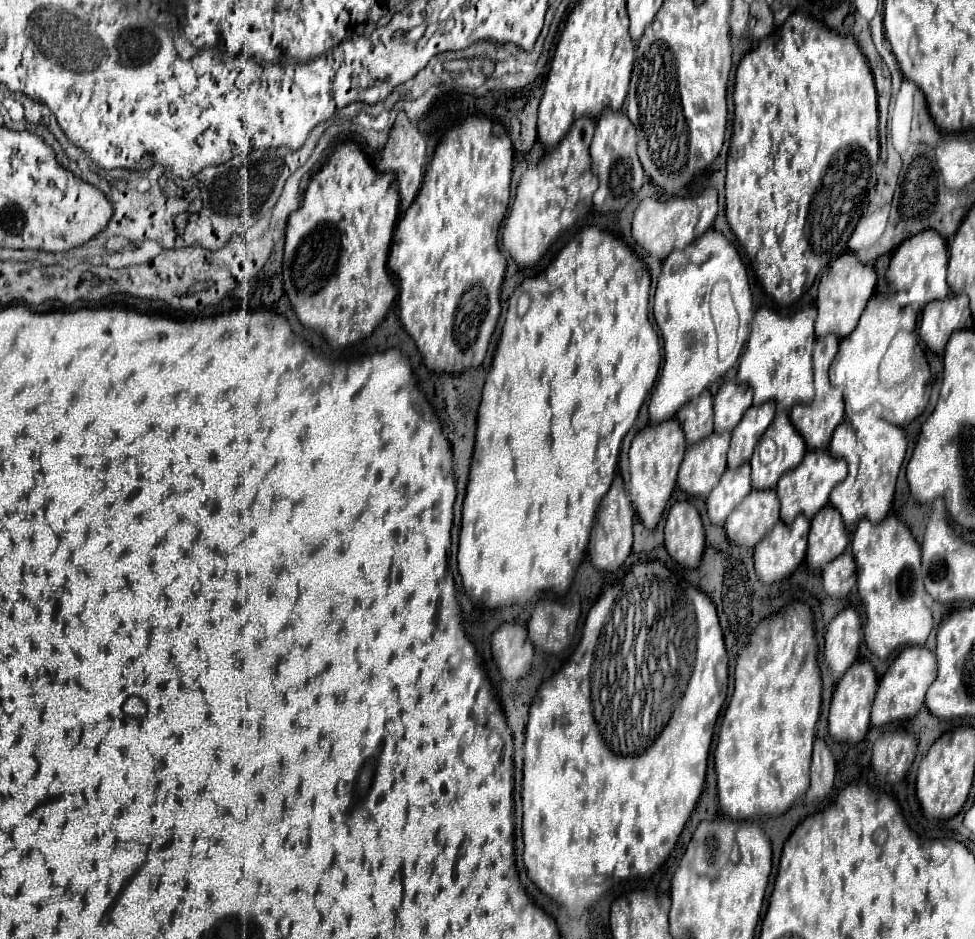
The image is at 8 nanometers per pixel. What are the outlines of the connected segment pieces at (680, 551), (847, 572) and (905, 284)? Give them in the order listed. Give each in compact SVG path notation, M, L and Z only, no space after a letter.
M678 501L670 507L664 537L666 551L676 563L684 567L698 567L704 551L704 527L698 509L692 503Z
M840 555L822 569L824 589L830 597L846 597L856 585L856 563L852 555Z
M920 231L906 239L892 255L888 267L888 281L896 287L896 291L914 293L914 301L926 305L934 299L944 299L948 289L946 283L946 267L948 267L948 245L938 231Z

